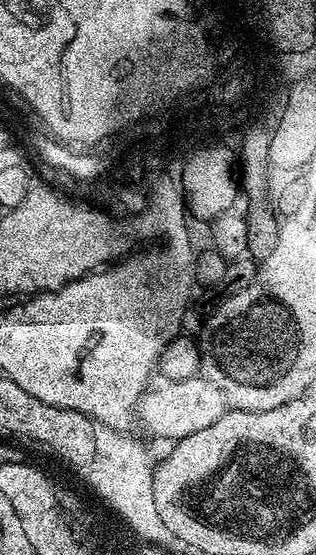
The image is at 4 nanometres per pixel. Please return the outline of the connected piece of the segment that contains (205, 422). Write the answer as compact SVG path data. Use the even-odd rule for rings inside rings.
M201 377L188 381L169 381L148 388L139 399L137 406L137 421L143 424L147 433L160 437L166 443L174 443L193 435L193 431L205 431L228 412L229 406L216 389L211 387Z

